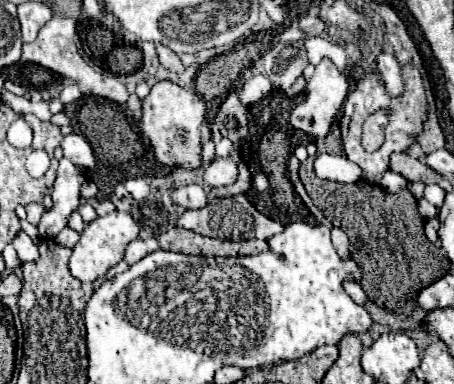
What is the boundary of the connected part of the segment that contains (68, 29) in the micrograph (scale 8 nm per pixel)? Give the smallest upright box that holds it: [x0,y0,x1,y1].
[20,18,128,104]

